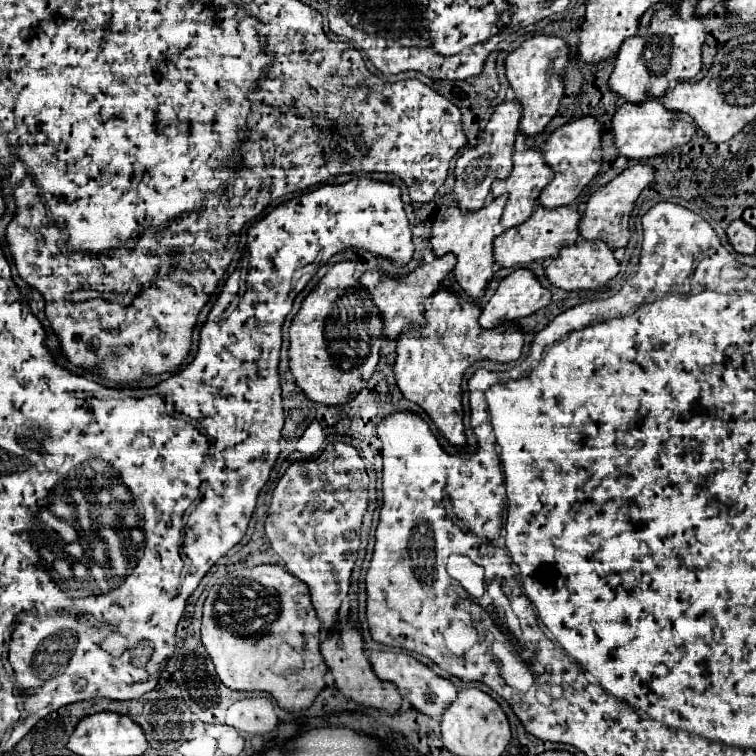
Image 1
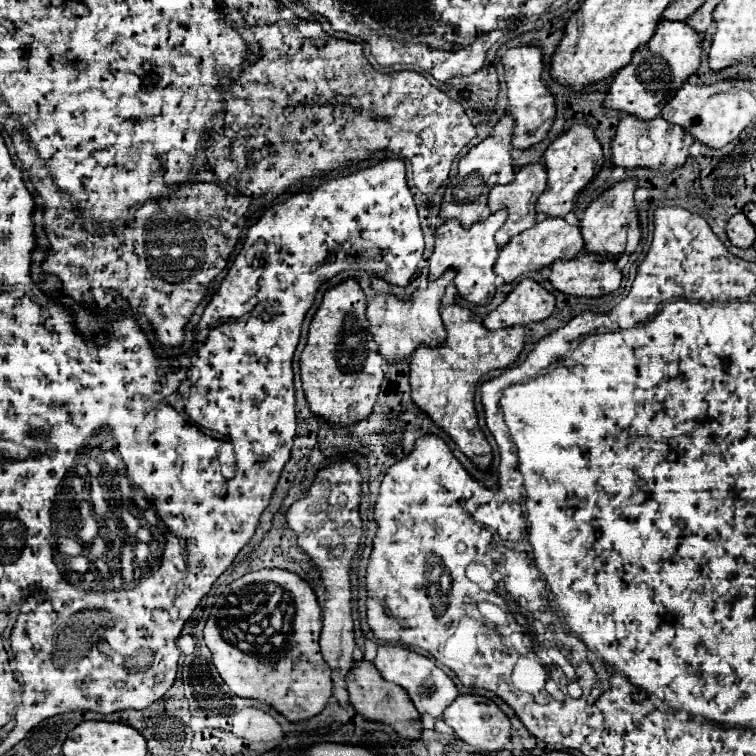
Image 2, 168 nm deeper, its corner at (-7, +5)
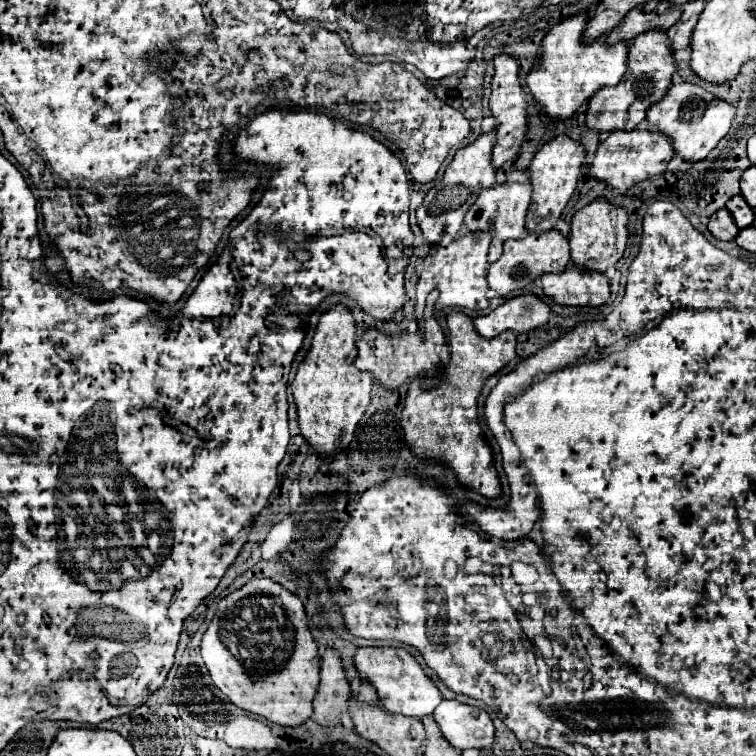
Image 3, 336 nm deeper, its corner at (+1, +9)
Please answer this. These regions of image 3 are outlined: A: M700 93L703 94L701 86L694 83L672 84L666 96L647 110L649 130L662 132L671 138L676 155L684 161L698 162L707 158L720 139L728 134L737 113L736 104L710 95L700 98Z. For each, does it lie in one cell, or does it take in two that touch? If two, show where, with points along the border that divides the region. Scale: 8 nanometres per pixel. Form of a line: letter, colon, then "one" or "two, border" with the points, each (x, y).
A: one

